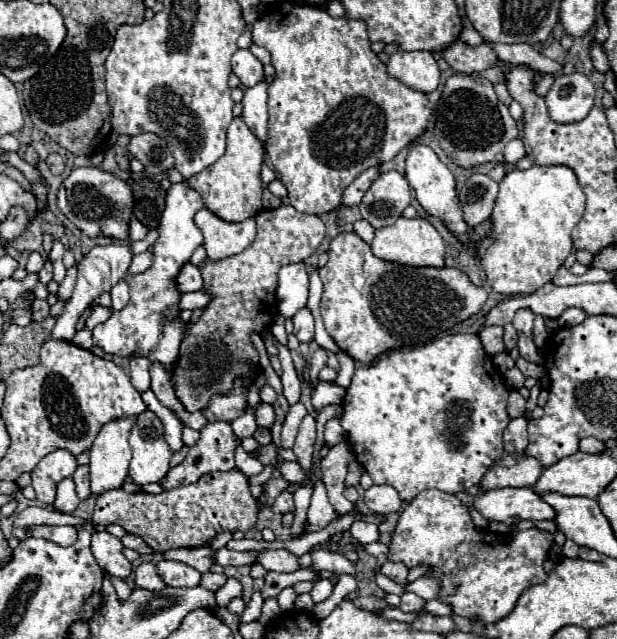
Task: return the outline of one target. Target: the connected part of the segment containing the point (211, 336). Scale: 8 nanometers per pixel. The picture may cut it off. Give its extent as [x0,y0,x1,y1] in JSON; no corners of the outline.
[171,204,326,412]

